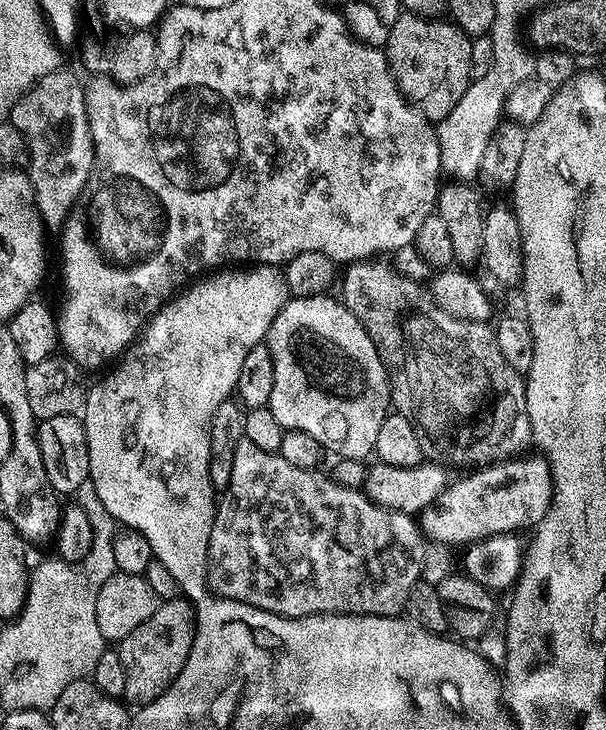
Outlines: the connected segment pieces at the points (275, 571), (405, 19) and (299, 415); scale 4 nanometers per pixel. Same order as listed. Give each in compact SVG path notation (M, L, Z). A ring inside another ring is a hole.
M241 438L234 450L234 467L230 470L230 482L219 497L216 517L208 535L208 586L217 596L249 604L263 612L276 612L280 616L319 616L321 614L347 614L350 616L400 616L404 603L414 585L421 583L420 572L424 568L426 537L419 523L409 513L392 512L378 506L363 491L342 486L338 481L323 476L323 471L290 466L286 458L275 452L258 450L254 442Z
M401 14L388 35L386 55L396 87L406 100L419 107L424 117L439 122L458 106L458 98L466 94L472 83L472 40L462 29L440 18Z
M335 295L298 296L289 299L274 318L266 343L274 358L274 391L268 407L280 425L289 432L310 434L321 449L329 448L333 457L361 461L371 457L376 451L378 430L390 414L390 389L388 372L364 323Z

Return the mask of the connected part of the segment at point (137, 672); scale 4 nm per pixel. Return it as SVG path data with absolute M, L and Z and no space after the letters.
M177 598L163 601L154 610L154 614L150 614L150 618L146 618L146 622L142 622L142 626L138 626L138 630L130 630L130 634L126 634L126 638L119 641L118 651L122 658L122 670L126 670L126 690L123 699L129 705L143 706L154 702L154 698L158 698L170 687L174 678L178 678L182 666L186 666L186 658L190 654L195 629L195 607L187 599Z

